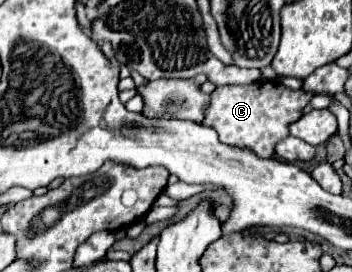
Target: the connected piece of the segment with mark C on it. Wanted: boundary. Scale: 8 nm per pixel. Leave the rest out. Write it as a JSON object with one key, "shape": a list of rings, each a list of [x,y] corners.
{"shape":[[[261,81],[261,83],[251,83],[251,85],[221,85],[211,93],[211,105],[207,109],[203,125],[215,129],[221,143],[225,145],[251,149],[259,157],[273,157],[273,147],[289,135],[289,125],[295,123],[303,115],[303,109],[311,101],[311,97],[313,95],[305,91],[287,89],[277,81]]]}

